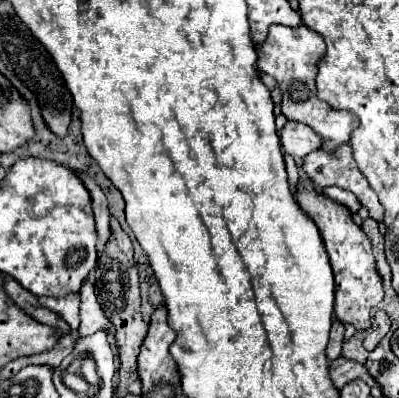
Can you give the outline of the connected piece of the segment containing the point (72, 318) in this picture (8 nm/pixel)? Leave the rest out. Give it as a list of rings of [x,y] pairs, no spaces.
[[[78,296],[48,298],[48,302],[46,302],[46,308],[50,308],[52,312],[58,312],[70,324],[70,328],[78,328],[78,324],[80,324],[78,306],[80,306],[80,298]]]

